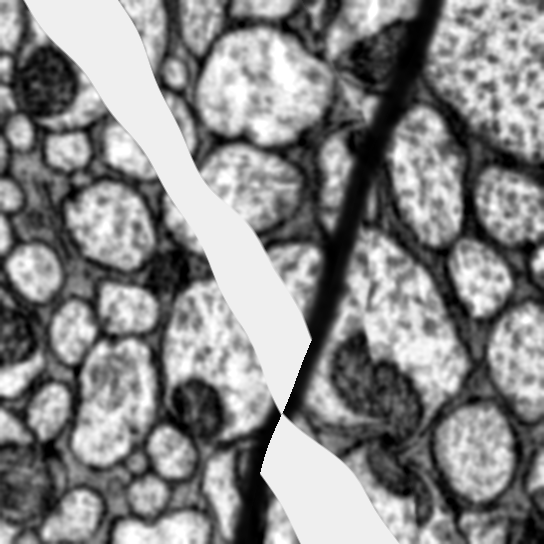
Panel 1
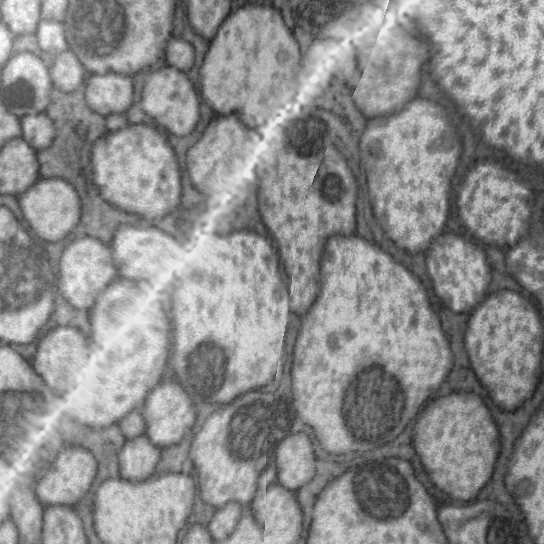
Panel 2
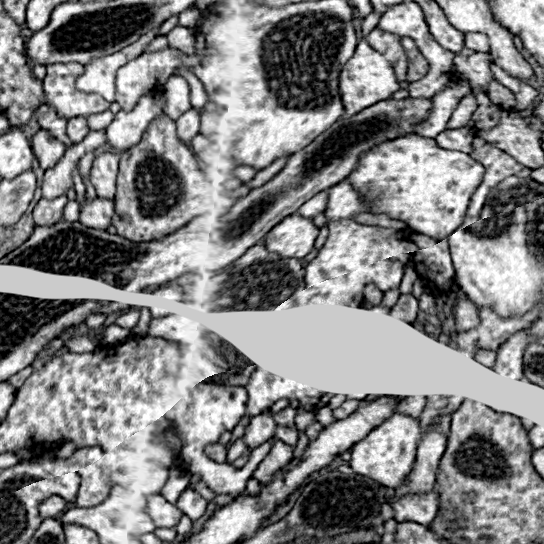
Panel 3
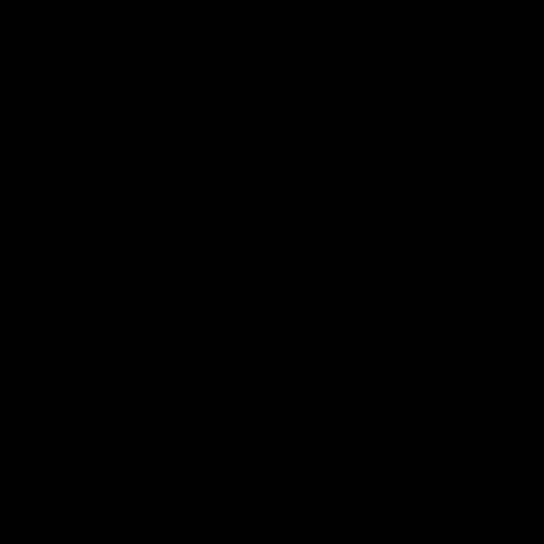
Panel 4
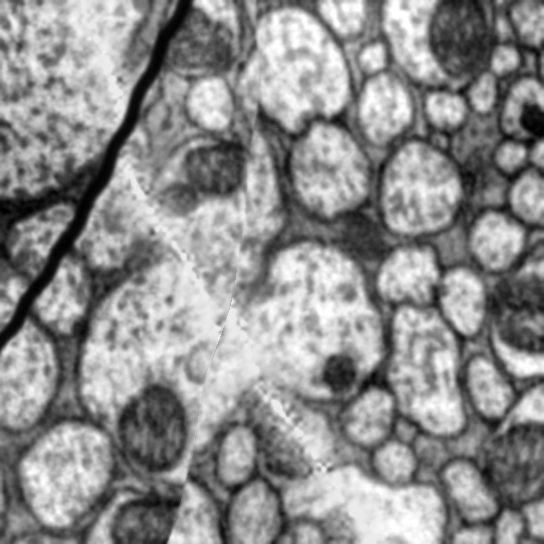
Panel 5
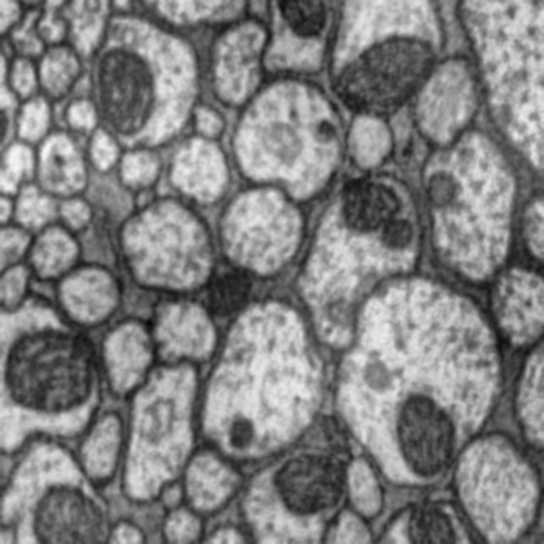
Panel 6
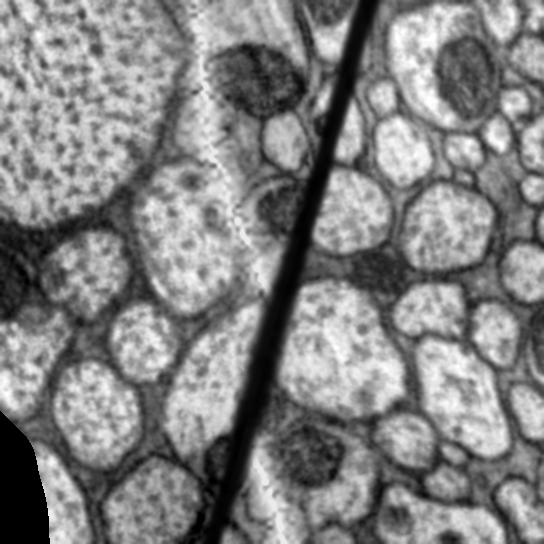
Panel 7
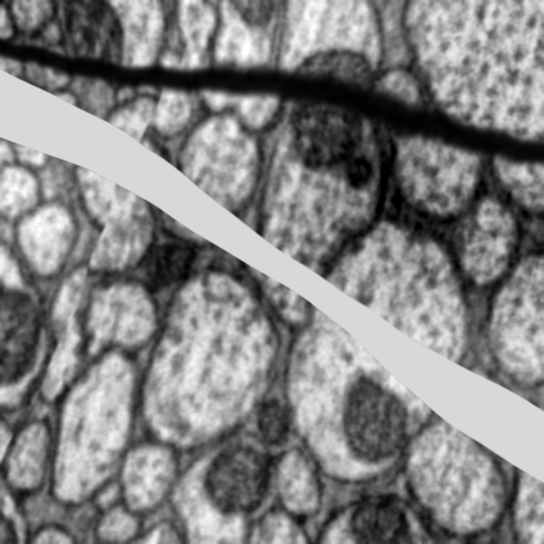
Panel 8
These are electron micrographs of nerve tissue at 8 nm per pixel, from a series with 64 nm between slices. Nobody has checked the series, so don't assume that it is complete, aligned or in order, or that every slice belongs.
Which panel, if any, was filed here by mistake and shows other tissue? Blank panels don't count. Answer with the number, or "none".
3

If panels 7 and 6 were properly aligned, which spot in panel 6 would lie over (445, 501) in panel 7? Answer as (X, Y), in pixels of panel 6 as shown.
(186, 542)

